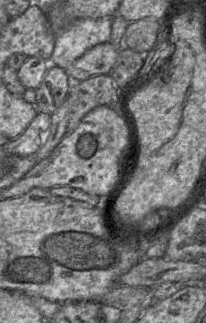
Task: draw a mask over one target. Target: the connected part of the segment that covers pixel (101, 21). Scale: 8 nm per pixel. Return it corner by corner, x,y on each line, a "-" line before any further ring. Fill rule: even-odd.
114,16
81,18
56,34
50,63
64,70
93,46
110,41

